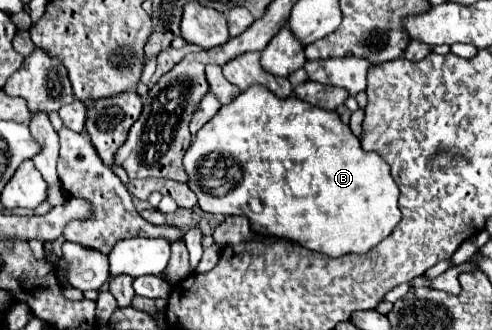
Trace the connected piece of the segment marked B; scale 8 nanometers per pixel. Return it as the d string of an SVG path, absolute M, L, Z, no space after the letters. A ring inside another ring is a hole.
M252 85L250 89L242 91L240 97L236 97L228 105L222 105L220 111L198 133L192 135L190 149L184 155L184 169L186 169L186 175L188 175L188 185L196 193L198 205L200 205L200 209L204 213L246 215L252 221L252 227L258 233L284 237L284 239L294 239L294 241L300 241L302 245L306 245L308 249L316 249L316 251L332 255L332 257L340 257L344 253L366 253L368 249L378 245L384 237L388 237L392 233L392 229L396 227L396 223L400 221L400 209L398 209L398 193L400 191L398 191L398 187L396 187L384 159L380 155L376 155L376 153L364 151L360 147L360 139L352 133L352 129L346 123L342 123L342 119L340 119L340 115L336 111L324 111L320 107L308 105L306 101L300 101L294 95L290 95L288 99L278 99L264 85ZM250 197L258 197L262 201L262 205L264 205L262 213L254 215L254 213L248 211L248 199Z

